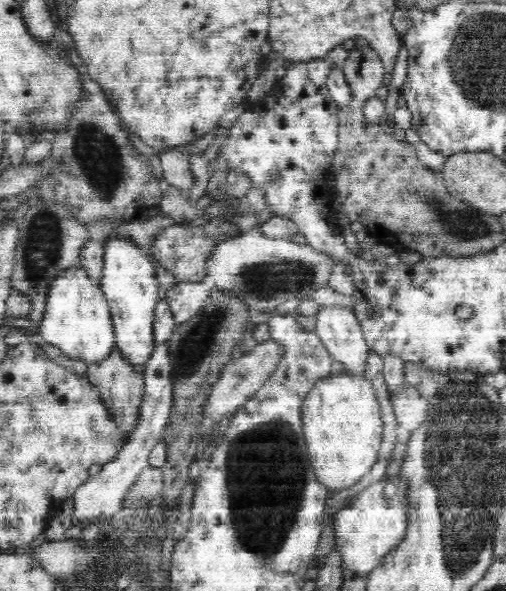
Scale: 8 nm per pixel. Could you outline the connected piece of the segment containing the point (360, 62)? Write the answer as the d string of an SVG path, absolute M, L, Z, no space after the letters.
M370 46L354 48L343 65L343 72L351 98L360 106L375 96L375 90L381 86L386 73L380 57Z

